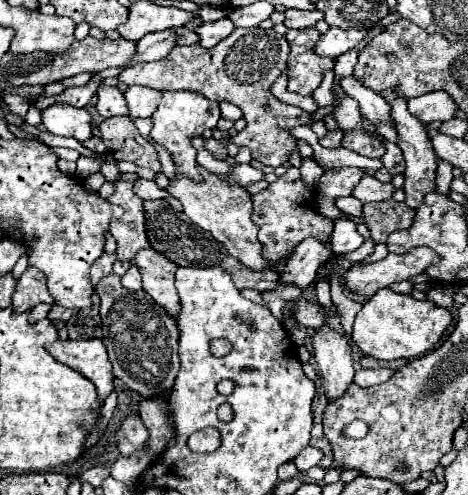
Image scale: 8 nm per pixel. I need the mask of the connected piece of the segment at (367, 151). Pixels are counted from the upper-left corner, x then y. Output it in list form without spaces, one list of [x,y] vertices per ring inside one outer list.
[[[346,130],[344,138],[342,138],[342,146],[350,148],[362,156],[378,156],[382,158],[382,154],[386,152],[384,144],[374,142],[368,134],[360,132],[360,130]]]

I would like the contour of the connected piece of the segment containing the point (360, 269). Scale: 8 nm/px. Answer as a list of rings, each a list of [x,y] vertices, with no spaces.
[[[418,246],[408,254],[388,254],[380,262],[356,262],[346,270],[346,274],[342,274],[342,284],[350,294],[358,294],[368,300],[376,294],[376,290],[388,288],[392,282],[410,280],[438,260],[440,256],[436,256],[436,252]]]

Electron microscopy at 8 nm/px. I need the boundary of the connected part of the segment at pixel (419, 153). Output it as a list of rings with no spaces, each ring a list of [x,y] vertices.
[[[394,88],[390,90],[382,90],[380,92],[384,96],[384,100],[390,104],[390,118],[394,122],[394,128],[396,128],[396,134],[398,134],[398,140],[396,144],[400,146],[402,150],[402,156],[406,160],[406,182],[404,182],[404,192],[406,192],[406,204],[410,208],[416,208],[420,206],[420,202],[424,200],[424,194],[428,194],[430,190],[434,190],[436,186],[436,154],[434,154],[434,146],[428,138],[428,124],[416,120],[408,110],[406,110],[406,98],[398,96]]]

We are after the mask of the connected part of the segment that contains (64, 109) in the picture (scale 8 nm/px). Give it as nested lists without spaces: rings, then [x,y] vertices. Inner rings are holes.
[[[56,102],[42,110],[42,124],[56,136],[72,136],[78,142],[92,136],[90,114],[86,108],[74,108],[64,102]]]

